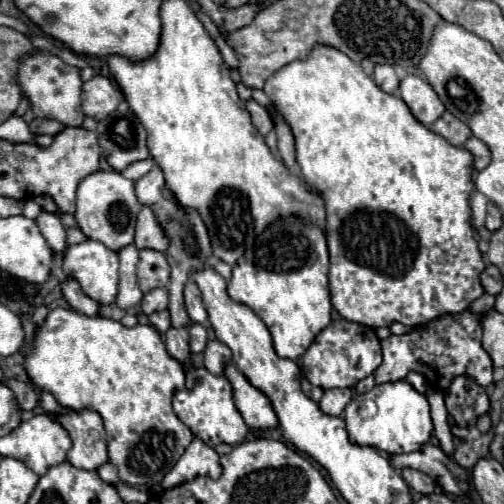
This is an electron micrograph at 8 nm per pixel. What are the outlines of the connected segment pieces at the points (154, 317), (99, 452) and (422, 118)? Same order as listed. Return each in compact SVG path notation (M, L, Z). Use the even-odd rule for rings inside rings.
M159 311L159 313L151 313L149 315L149 323L159 331L159 333L165 333L169 329L169 311Z
M69 411L57 421L69 431L73 447L67 451L67 461L77 469L97 471L109 461L107 457L107 435L103 421L93 411Z
M407 75L399 85L399 95L411 109L413 117L425 127L429 127L433 121L437 121L445 113L445 107L439 101L437 93L419 75Z

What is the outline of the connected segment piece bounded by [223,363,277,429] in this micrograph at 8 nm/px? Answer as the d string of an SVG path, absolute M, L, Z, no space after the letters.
M233 363L225 365L223 373L233 387L233 401L235 401L235 407L239 409L243 421L253 429L277 427L277 415L275 415L269 399L259 389L255 389L245 379L245 375L239 373L239 369Z

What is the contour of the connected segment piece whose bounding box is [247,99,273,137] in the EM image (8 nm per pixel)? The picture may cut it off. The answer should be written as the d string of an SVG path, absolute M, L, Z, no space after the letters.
M253 99L247 101L247 111L251 113L251 119L253 119L253 125L257 127L257 131L265 137L273 129L273 121L271 121L269 113L259 103L255 103Z

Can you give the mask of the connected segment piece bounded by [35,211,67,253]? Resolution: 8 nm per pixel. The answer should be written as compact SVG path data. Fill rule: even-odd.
M41 211L41 215L35 219L39 225L39 231L43 233L43 237L47 239L49 247L55 253L63 253L67 249L67 241L65 241L65 229L59 221L59 217L55 217L53 213Z

